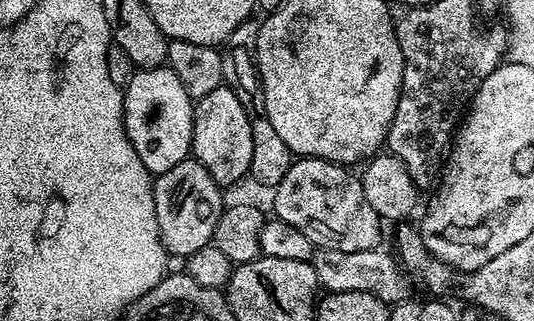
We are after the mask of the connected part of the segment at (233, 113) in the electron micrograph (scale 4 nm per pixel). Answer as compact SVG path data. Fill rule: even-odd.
M224 84L217 86L215 92L207 92L207 96L196 99L193 108L193 148L192 157L197 159L207 172L211 172L211 180L215 180L218 186L228 188L233 186L241 177L249 174L251 164L251 124L253 118L245 111L242 95L236 94L230 86Z

